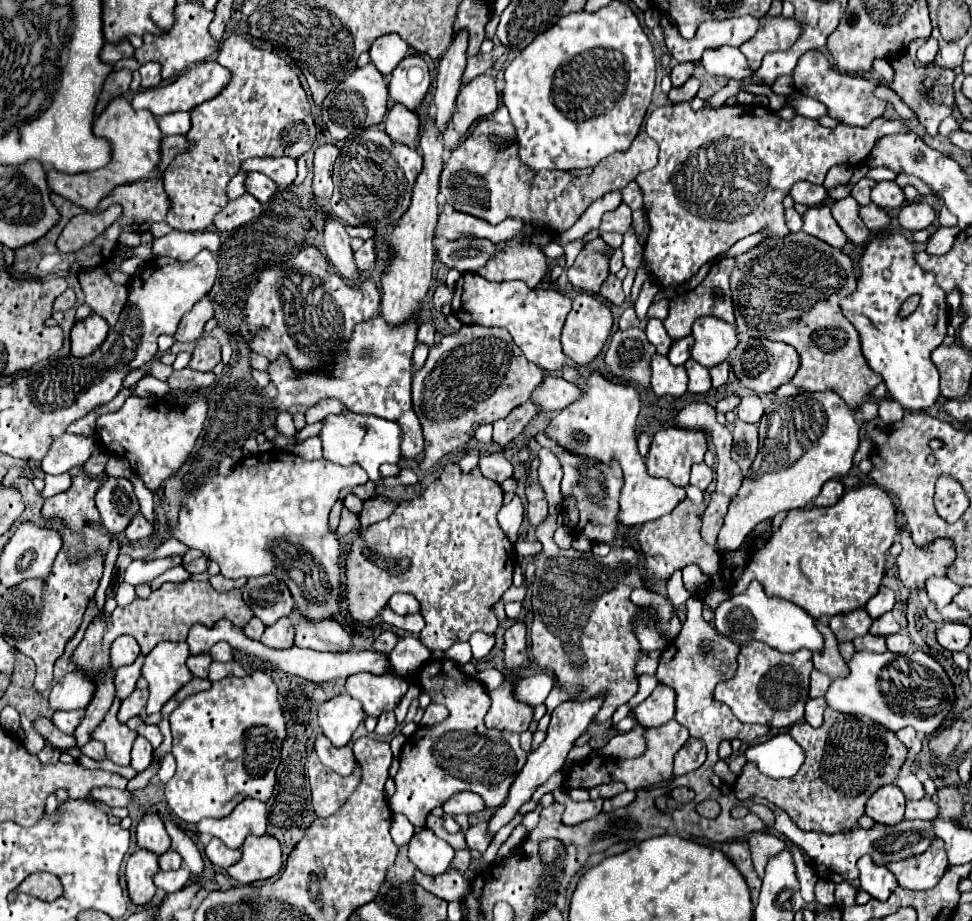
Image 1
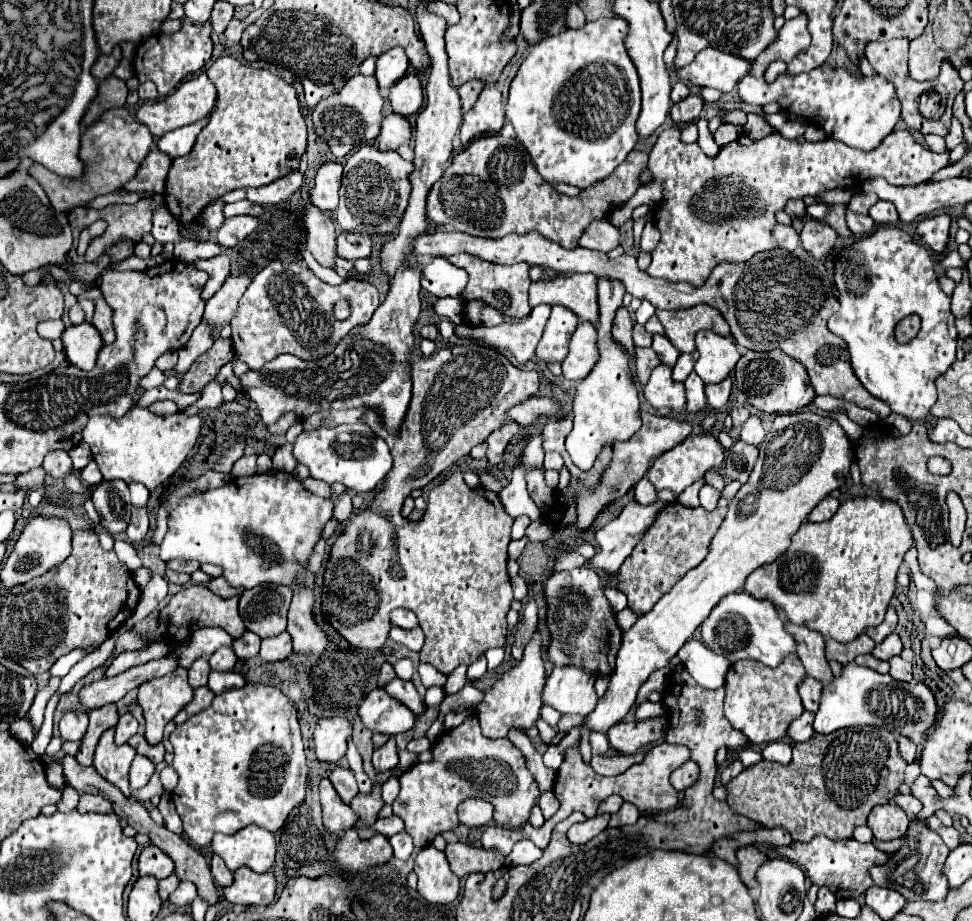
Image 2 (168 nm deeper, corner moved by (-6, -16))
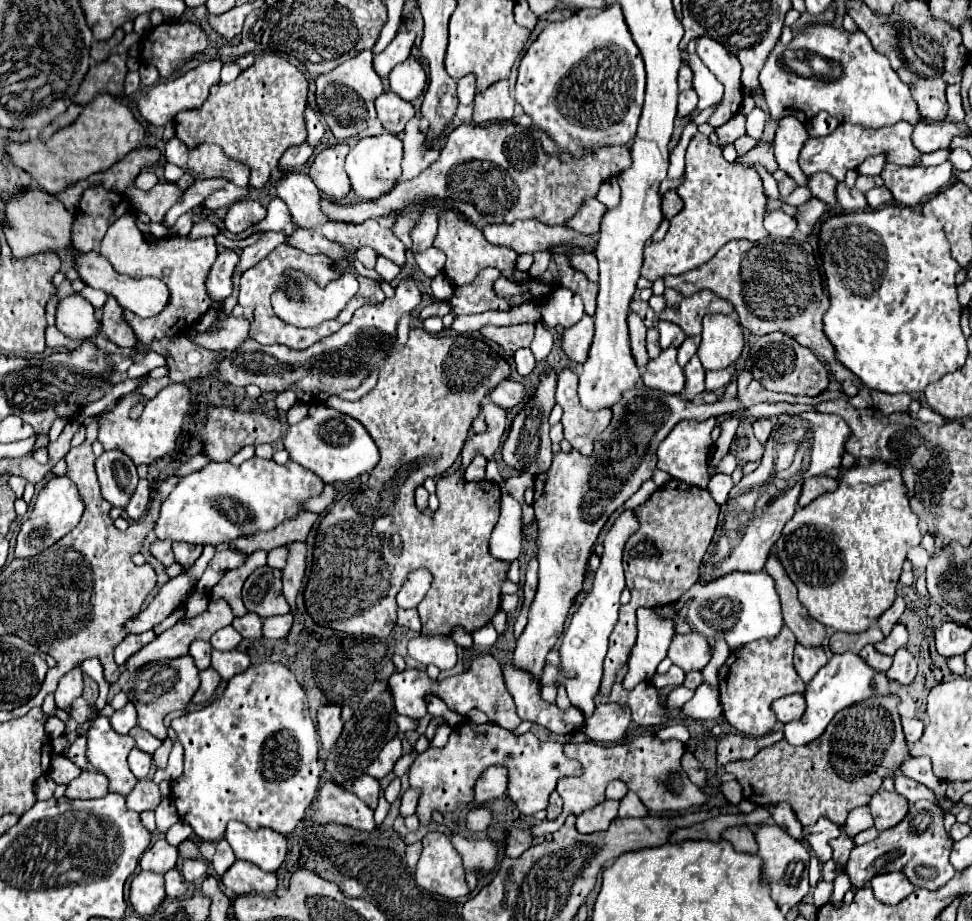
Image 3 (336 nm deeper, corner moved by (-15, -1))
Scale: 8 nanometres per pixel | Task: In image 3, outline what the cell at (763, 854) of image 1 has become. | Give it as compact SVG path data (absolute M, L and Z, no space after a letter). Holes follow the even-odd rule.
M736 825L732 829L726 829L722 833L722 839L730 841L734 845L734 849L744 851L744 853L758 853L758 845L754 839L754 833L748 825Z

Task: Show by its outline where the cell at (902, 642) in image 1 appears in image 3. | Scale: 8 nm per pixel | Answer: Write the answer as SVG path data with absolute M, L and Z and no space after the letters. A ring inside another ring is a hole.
M898 649L894 655L894 663L886 673L888 679L900 683L900 685L910 685L916 677L916 659L910 655L908 649Z

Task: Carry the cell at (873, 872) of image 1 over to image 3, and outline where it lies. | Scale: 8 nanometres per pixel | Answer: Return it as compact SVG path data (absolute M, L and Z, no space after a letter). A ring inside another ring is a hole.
M904 873L876 875L870 881L870 887L874 891L874 897L882 903L888 903L888 905L900 903L904 897L908 897L914 891L914 887L910 885L908 877L904 877Z

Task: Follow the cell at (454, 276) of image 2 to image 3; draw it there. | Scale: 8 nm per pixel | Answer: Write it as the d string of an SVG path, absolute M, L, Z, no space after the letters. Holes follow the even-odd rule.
M430 247L430 249L422 251L422 253L412 251L412 255L414 255L416 265L420 267L420 271L424 275L428 275L428 277L436 277L444 267L444 253L440 249L436 249L436 247Z

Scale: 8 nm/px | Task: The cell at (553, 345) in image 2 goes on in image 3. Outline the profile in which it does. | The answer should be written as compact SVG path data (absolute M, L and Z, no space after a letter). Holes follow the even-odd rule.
M558 287L542 304L541 317L547 327L572 327L584 317L584 305L576 293Z

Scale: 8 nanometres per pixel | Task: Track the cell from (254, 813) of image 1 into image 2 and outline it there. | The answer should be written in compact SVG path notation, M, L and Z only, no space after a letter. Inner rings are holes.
M251 824L231 836L217 832L211 850L225 860L229 870L249 866L255 872L267 872L275 860L275 836L265 828Z

